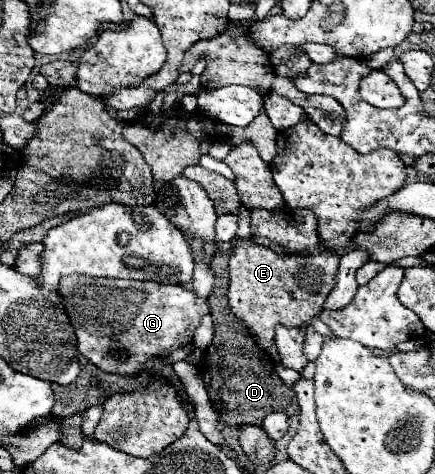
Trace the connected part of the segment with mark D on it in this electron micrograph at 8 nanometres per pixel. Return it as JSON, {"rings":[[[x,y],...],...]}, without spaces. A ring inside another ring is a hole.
{"rings":[[[224,250],[224,252],[216,252],[212,258],[212,270],[216,274],[216,284],[214,284],[208,300],[210,300],[210,316],[214,318],[216,332],[214,332],[212,344],[204,352],[204,358],[206,358],[204,366],[210,366],[210,368],[200,370],[206,390],[218,408],[220,420],[230,428],[238,428],[244,424],[262,424],[264,416],[268,416],[270,412],[276,412],[276,410],[286,412],[288,416],[298,416],[298,406],[294,404],[296,402],[294,392],[280,380],[268,352],[264,352],[252,340],[246,324],[240,322],[240,318],[236,318],[230,312],[228,298],[226,298],[226,292],[228,292],[226,288],[230,282],[226,268],[228,268],[230,256],[232,256],[232,250]],[[218,364],[222,364],[226,368],[212,368]]]}

